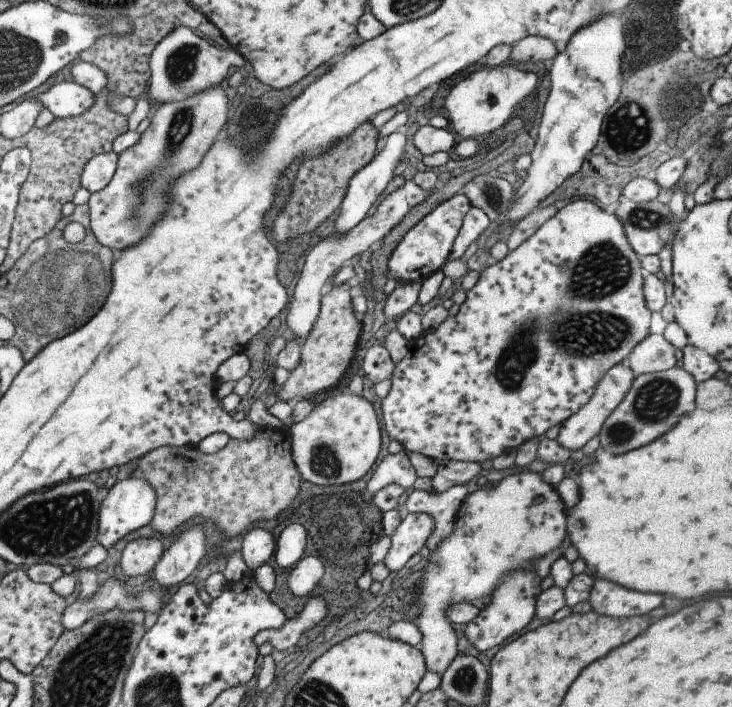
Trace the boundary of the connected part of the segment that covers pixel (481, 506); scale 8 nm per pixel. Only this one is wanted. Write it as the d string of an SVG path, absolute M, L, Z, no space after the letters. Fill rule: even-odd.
M528 468L508 475L496 485L485 486L468 495L457 512L453 533L441 543L436 553L431 553L423 577L415 584L418 587L417 592L420 593L416 605L421 609L415 624L423 634L419 648L427 670L442 676L456 655L460 654L456 632L450 626L450 620L445 613L450 605L471 603L472 600L480 600L486 596L491 598L497 582L514 569L530 569L536 573L530 565L530 560L540 558L561 546L566 532L566 508L558 491L555 486L548 484L540 473L532 472Z

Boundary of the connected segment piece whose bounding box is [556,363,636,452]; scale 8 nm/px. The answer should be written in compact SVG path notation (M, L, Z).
M618 363L608 370L596 387L592 398L589 398L589 401L580 410L577 410L576 414L573 414L561 424L560 433L556 439L560 443L560 446L572 452L581 449L594 436L598 436L606 419L624 400L626 393L631 389L635 377L635 374L626 363Z

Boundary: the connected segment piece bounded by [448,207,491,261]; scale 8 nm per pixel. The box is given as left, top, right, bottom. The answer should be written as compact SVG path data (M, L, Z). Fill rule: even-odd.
M472 207L468 211L468 214L464 216L461 229L455 238L448 261L457 261L462 258L462 255L466 252L466 248L490 226L490 222L491 220L483 210Z

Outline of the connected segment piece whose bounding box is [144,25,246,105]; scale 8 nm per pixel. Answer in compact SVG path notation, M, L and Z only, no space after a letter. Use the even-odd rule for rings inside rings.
M184 25L175 26L152 51L149 60L151 77L149 88L144 96L151 104L158 102L158 104L166 105L189 99L195 94L224 84L232 66L243 68L246 60L234 48L214 46L194 32L195 30Z

